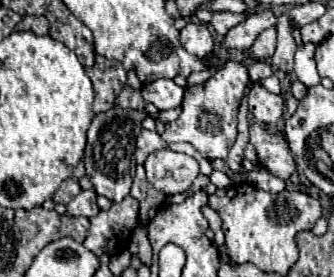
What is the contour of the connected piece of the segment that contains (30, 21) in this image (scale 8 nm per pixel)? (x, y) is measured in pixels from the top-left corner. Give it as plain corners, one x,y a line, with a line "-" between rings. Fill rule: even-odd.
24,16
16,30
30,30
34,34
48,34
48,22
44,16

